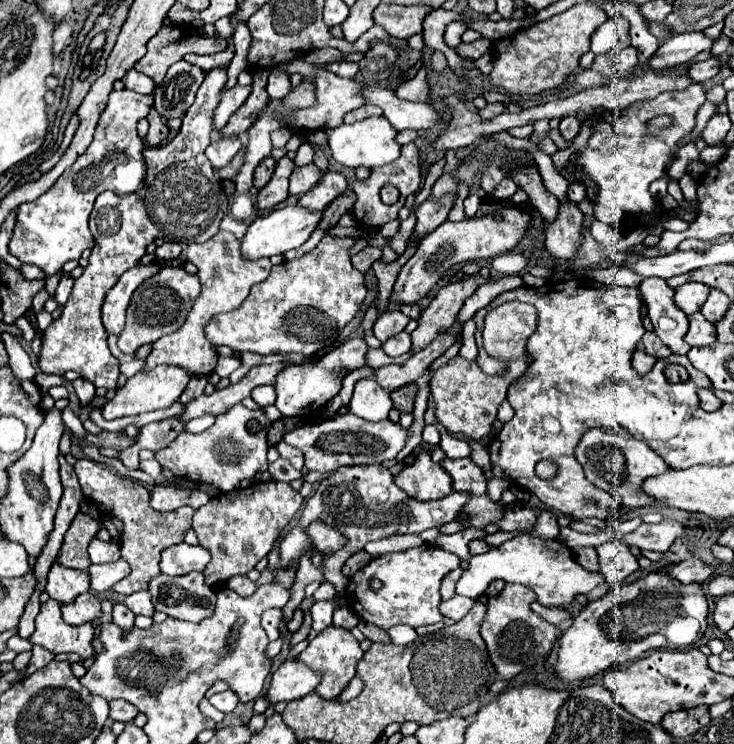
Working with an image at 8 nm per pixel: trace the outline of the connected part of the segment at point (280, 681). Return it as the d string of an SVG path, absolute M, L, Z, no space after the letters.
M300 659L284 661L272 675L266 699L274 705L280 701L294 701L312 693L320 683L320 673Z

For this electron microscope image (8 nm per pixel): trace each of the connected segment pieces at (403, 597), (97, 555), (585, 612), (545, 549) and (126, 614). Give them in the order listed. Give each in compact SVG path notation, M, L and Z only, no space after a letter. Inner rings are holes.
M424 543L420 547L408 549L404 553L388 553L372 559L364 569L360 569L346 589L348 605L354 609L360 619L378 625L380 629L388 629L398 623L406 623L410 627L438 623L440 611L440 581L444 575L460 565L460 559L444 551L436 545ZM372 579L380 579L382 587L378 591L372 589Z
M94 539L92 545L88 547L88 553L90 553L92 563L108 563L108 561L120 559L120 549L118 549L118 543L114 541L104 543L100 539Z
M652 571L648 575L642 575L634 583L628 585L612 586L612 590L606 595L590 601L572 621L570 629L564 631L560 637L560 649L558 649L558 661L552 665L552 671L556 677L564 681L580 681L586 677L592 677L596 673L608 671L612 665L618 663L630 663L638 657L642 657L650 649L686 649L688 645L694 645L700 639L700 633L706 625L708 615L708 603L706 595L702 591L700 583L682 585L680 581L666 575L666 571Z
M524 533L502 543L500 547L492 547L484 555L472 555L468 569L462 573L456 585L456 593L478 599L494 579L504 579L508 583L520 583L530 587L538 595L538 601L548 607L568 605L578 593L588 595L596 585L604 581L600 573L586 571L580 563L576 563L572 551L564 543L544 541L540 537Z
M114 603L112 619L114 619L114 623L116 623L116 625L120 625L122 629L134 627L134 613L132 613L124 603Z

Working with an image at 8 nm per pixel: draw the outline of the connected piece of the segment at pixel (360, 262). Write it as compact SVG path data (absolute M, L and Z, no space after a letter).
M368 245L366 249L362 249L360 253L356 253L356 255L352 257L352 265L354 265L358 271L366 273L366 271L370 269L370 265L372 265L374 261L378 261L380 257L382 257L382 249Z

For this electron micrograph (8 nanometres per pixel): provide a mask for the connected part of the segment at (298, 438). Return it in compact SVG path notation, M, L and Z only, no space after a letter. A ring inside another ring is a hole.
M346 413L318 425L304 425L294 431L288 431L284 433L282 439L288 445L294 445L304 451L308 471L332 473L340 465L370 465L370 463L384 463L394 459L398 451L404 447L406 429L402 429L398 423L390 423L388 419L378 423L368 423L352 413Z

